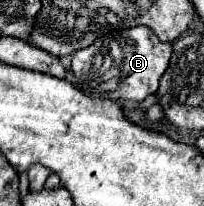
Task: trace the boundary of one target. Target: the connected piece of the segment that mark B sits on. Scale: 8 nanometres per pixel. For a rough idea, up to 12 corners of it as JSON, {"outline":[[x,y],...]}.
{"outline":[[146,26],[72,56],[90,98],[142,102],[158,90],[170,42]]}

